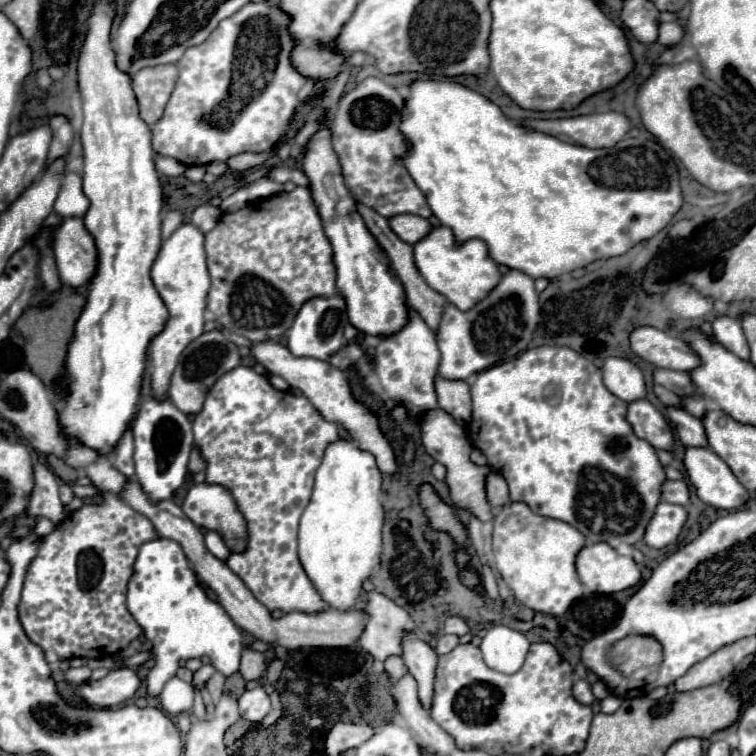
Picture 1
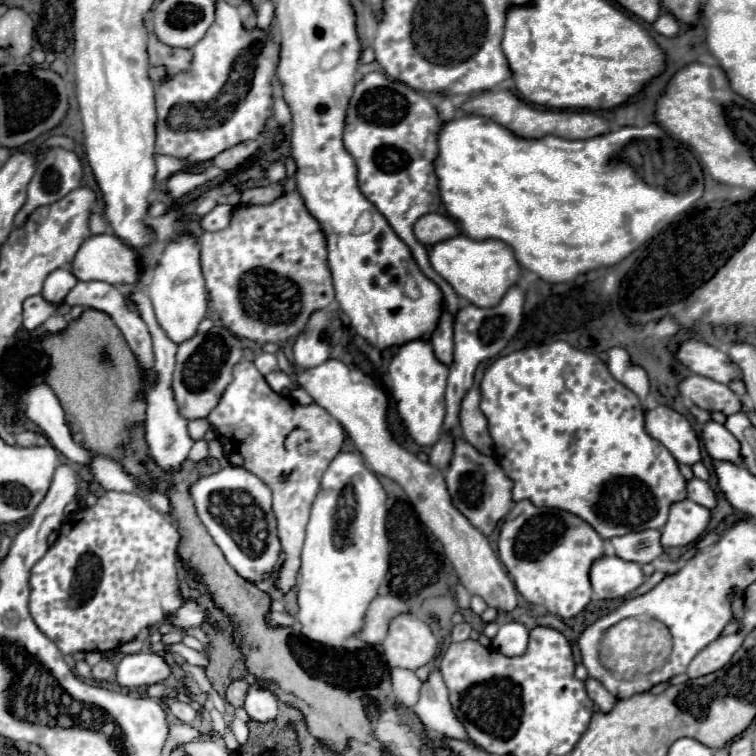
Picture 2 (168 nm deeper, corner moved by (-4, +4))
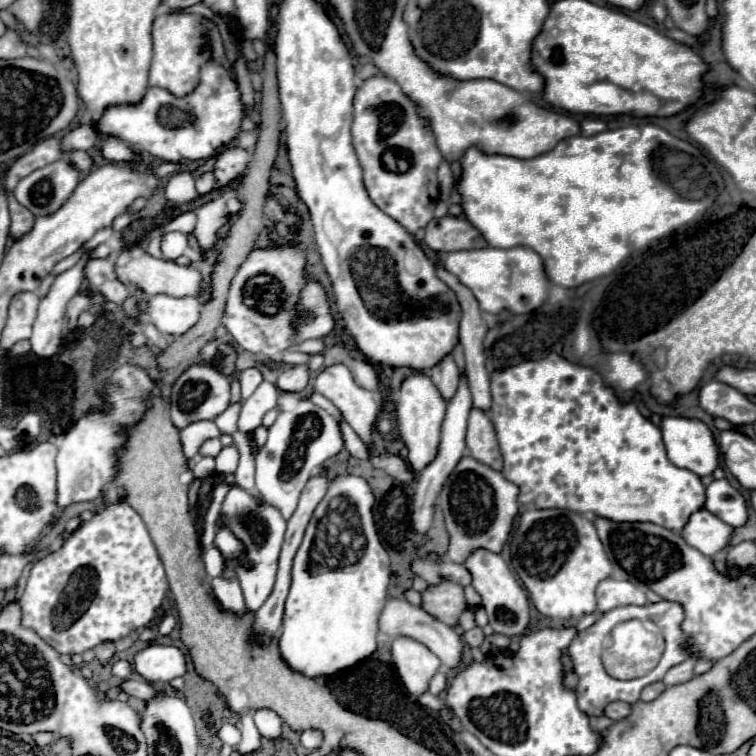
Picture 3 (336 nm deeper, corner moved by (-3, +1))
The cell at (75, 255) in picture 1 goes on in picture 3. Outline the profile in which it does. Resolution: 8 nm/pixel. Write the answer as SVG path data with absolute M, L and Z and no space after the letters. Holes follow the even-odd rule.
M148 253L132 257L124 265L116 265L116 277L130 289L138 289L152 297L158 293L186 297L198 295L202 275L196 269L176 265L168 259L158 259Z

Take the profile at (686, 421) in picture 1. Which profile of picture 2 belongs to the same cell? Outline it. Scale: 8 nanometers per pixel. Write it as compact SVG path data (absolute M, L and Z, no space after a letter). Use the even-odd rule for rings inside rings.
M713 420L707 422L703 432L701 432L701 436L703 436L705 448L713 456L713 460L731 462L731 464L743 464L741 444L723 424L717 424Z

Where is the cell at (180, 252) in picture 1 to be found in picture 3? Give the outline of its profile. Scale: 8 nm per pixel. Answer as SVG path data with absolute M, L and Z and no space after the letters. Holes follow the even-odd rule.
M154 295L146 303L146 315L164 335L184 335L200 319L202 303L198 297L168 297Z

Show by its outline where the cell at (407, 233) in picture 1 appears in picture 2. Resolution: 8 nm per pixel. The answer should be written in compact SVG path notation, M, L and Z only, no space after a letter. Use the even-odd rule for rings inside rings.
M425 214L415 224L415 236L421 244L425 242L425 246L437 244L439 240L449 240L451 236L459 234L461 230L457 228L457 224L443 214Z

